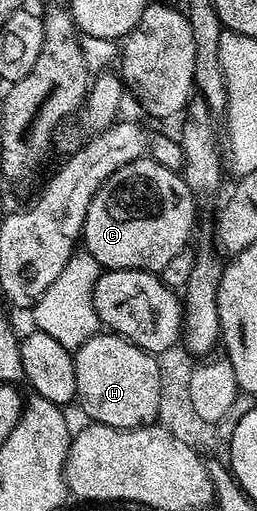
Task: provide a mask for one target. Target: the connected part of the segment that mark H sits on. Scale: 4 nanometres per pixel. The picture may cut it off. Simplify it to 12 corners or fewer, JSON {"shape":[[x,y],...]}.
{"shape":[[100,332],[74,351],[92,423],[152,425],[156,355]]}

